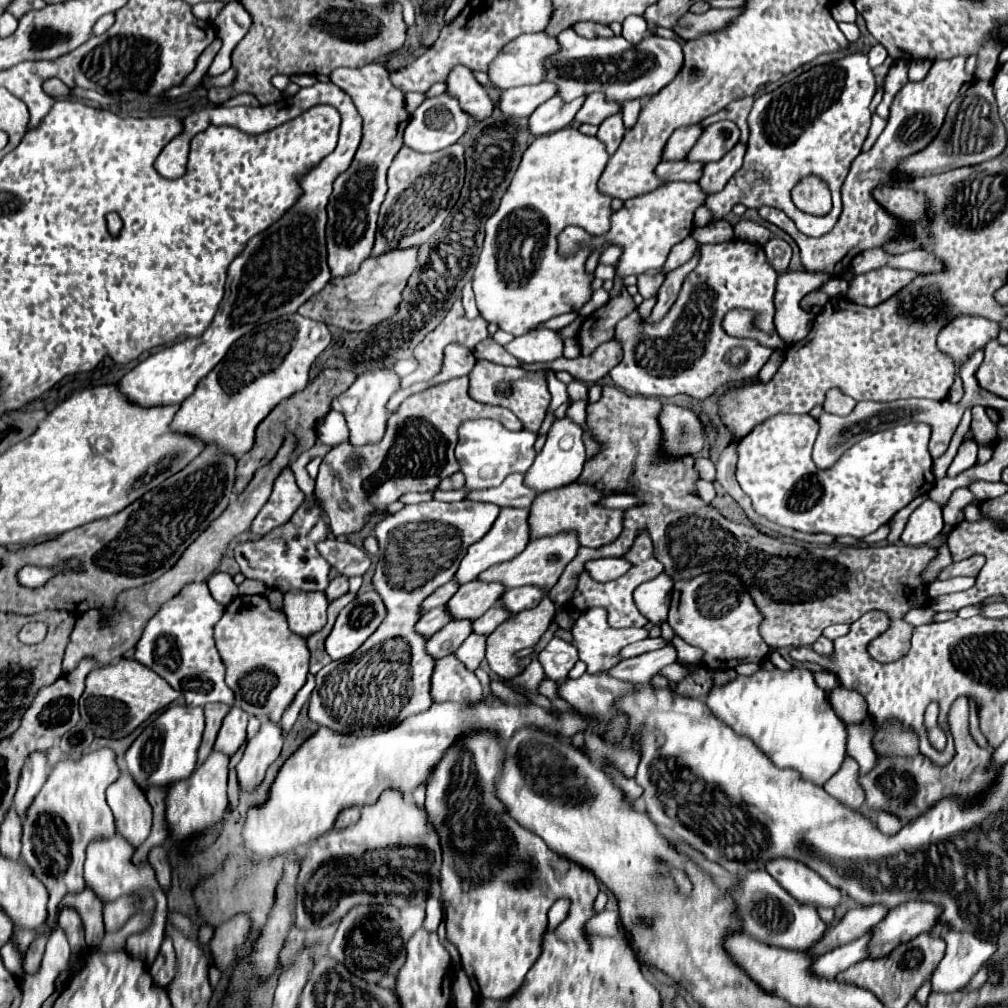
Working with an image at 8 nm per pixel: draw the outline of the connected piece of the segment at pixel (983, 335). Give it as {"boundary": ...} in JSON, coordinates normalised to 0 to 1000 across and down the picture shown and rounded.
{"boundary":[[[949,314],[932,330],[930,344],[939,350],[945,360],[949,372],[953,372],[955,360],[971,346],[977,346],[977,342],[985,336],[989,336],[991,324],[985,318],[979,318],[975,314]]]}

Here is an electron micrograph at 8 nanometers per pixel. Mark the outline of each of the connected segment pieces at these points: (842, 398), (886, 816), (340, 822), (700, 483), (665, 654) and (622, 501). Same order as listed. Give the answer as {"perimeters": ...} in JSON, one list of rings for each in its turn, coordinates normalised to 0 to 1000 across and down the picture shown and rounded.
{"perimeters":[[[[826,386],[824,390],[820,390],[820,398],[818,398],[816,406],[826,410],[826,412],[842,412],[846,408],[846,402],[850,402],[850,400],[844,394]]],[[[870,805],[870,818],[880,826],[890,826],[890,822],[894,822],[892,811],[882,805]]],[[[346,801],[346,803],[340,803],[332,814],[332,820],[334,822],[340,822],[340,820],[346,820],[350,816],[356,814],[356,809],[358,809],[358,803],[356,801]]],[[[693,475],[690,479],[690,483],[693,492],[699,496],[701,500],[704,500],[710,492],[708,481],[704,478],[699,477],[698,475]]],[[[658,642],[646,648],[638,648],[634,652],[618,654],[614,660],[610,660],[604,666],[598,666],[614,676],[624,676],[624,678],[644,678],[648,670],[652,670],[660,660],[668,658],[672,654],[670,642]]],[[[606,491],[599,493],[594,499],[606,505],[622,505],[632,501],[632,495],[628,491]]]]}

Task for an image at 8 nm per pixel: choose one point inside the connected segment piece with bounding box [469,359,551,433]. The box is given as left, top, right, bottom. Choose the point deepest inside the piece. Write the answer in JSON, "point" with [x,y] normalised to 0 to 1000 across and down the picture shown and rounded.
{"point":[521,390]}

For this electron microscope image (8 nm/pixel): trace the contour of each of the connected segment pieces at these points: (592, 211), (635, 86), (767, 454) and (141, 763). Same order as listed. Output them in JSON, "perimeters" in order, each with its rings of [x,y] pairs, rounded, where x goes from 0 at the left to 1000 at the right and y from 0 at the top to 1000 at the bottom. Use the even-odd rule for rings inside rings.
{"perimeters":[[[[561,126],[557,130],[533,136],[521,150],[511,176],[499,193],[493,209],[481,221],[481,241],[469,273],[469,289],[475,311],[485,318],[493,320],[495,326],[517,332],[527,328],[533,320],[539,320],[557,311],[574,309],[586,295],[588,273],[580,271],[580,259],[584,251],[572,251],[570,255],[555,255],[553,233],[563,223],[574,223],[586,233],[602,229],[606,213],[606,197],[596,193],[592,180],[604,160],[598,140],[586,134],[578,134],[574,128]]],[[[561,29],[553,41],[557,49],[541,59],[541,80],[553,84],[553,94],[561,102],[592,90],[614,104],[626,98],[646,96],[668,80],[678,64],[676,45],[658,37],[640,37],[636,43],[626,45],[618,37],[580,39],[568,29]]],[[[771,410],[753,420],[731,439],[731,479],[745,493],[747,505],[771,521],[799,529],[822,529],[826,533],[860,533],[874,521],[882,519],[892,505],[896,505],[908,493],[922,489],[922,485],[928,481],[926,455],[920,445],[924,422],[920,420],[900,420],[870,428],[840,445],[840,449],[836,449],[822,465],[809,463],[805,455],[811,426],[811,418],[803,411]]],[[[170,699],[160,709],[156,709],[156,713],[140,725],[140,729],[130,737],[124,747],[126,763],[134,771],[138,781],[144,783],[146,779],[168,779],[178,773],[186,773],[193,763],[201,721],[201,701]]]]}

